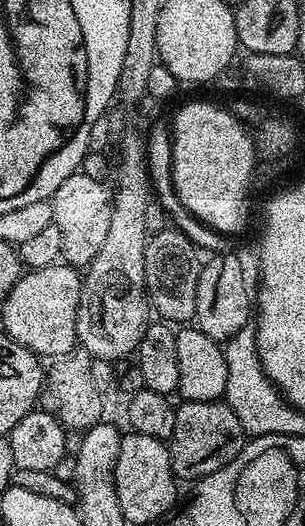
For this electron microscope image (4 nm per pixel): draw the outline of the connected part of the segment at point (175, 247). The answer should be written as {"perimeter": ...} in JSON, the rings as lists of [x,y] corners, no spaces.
{"perimeter":[[[174,227],[152,234],[145,242],[145,292],[152,312],[165,323],[189,323],[196,318],[195,291],[199,291],[199,275],[203,256],[185,233]]]}

